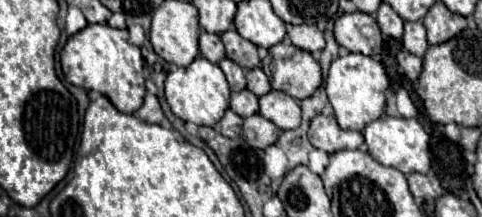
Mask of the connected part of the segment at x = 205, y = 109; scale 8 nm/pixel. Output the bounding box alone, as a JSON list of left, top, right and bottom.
[166,56,230,126]

